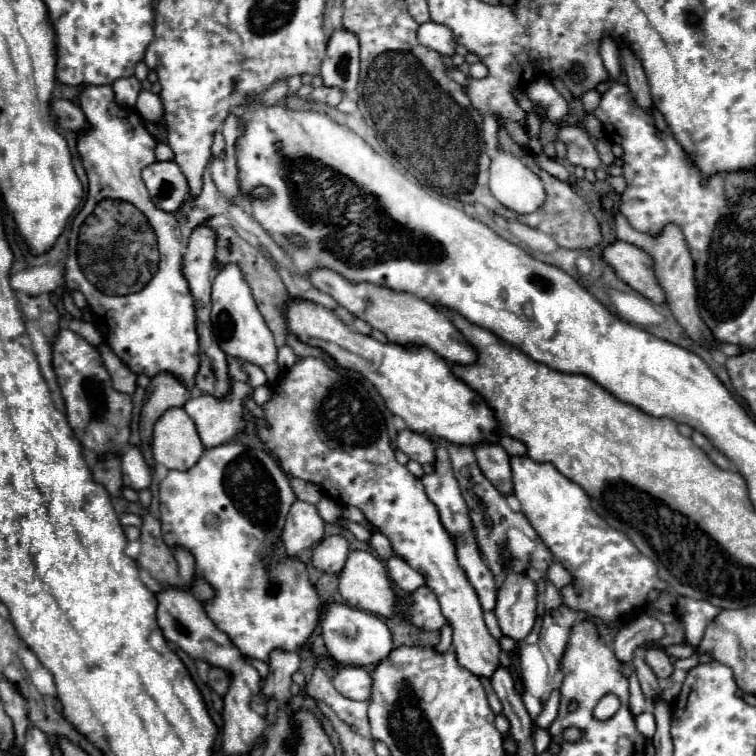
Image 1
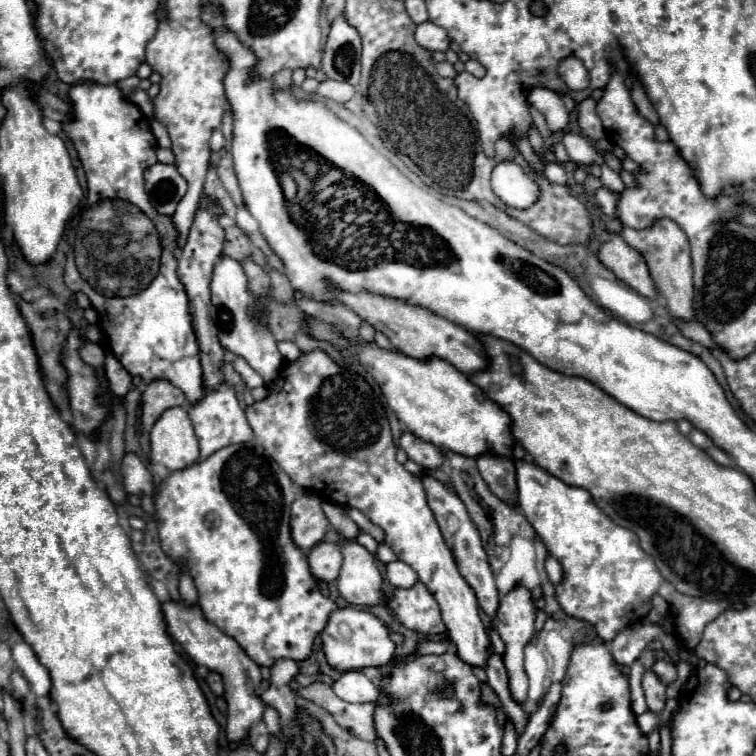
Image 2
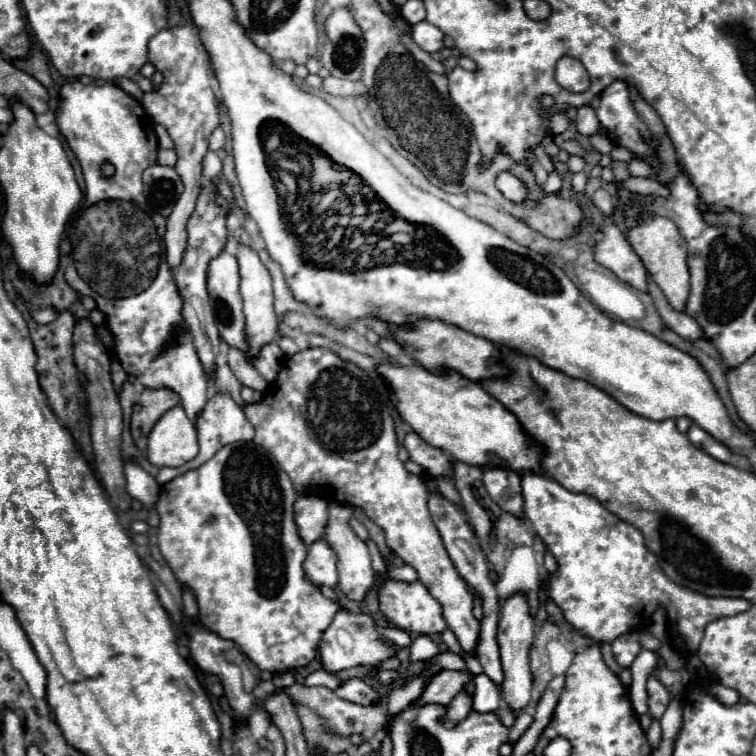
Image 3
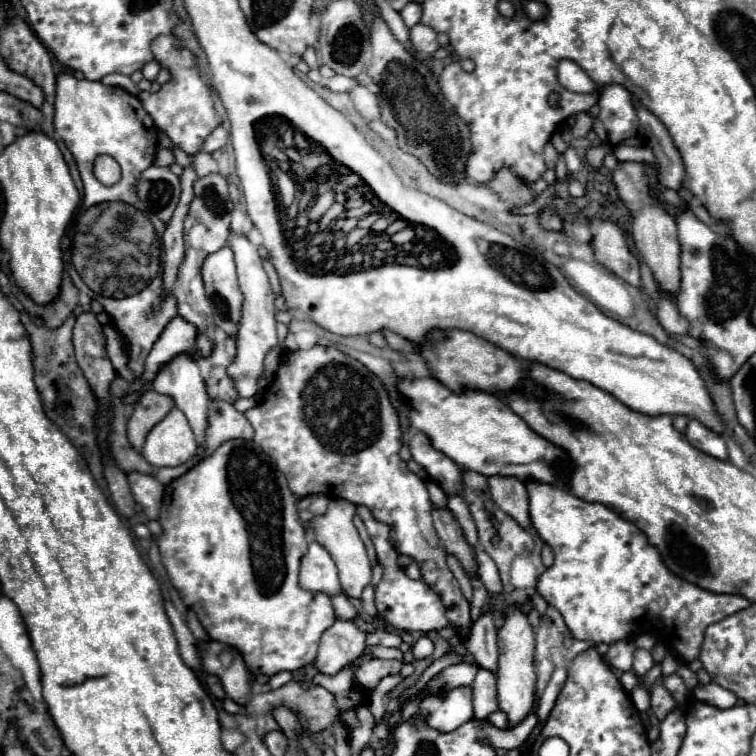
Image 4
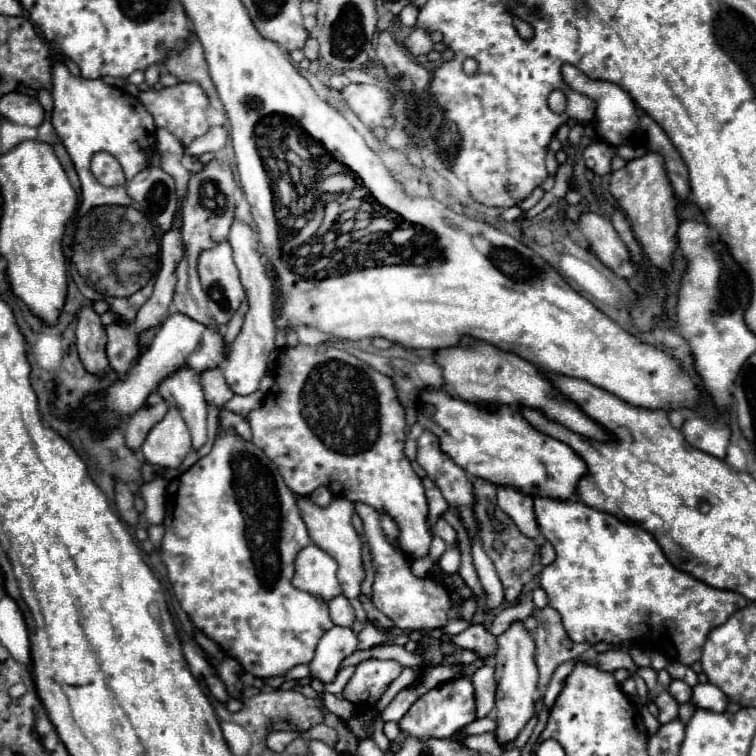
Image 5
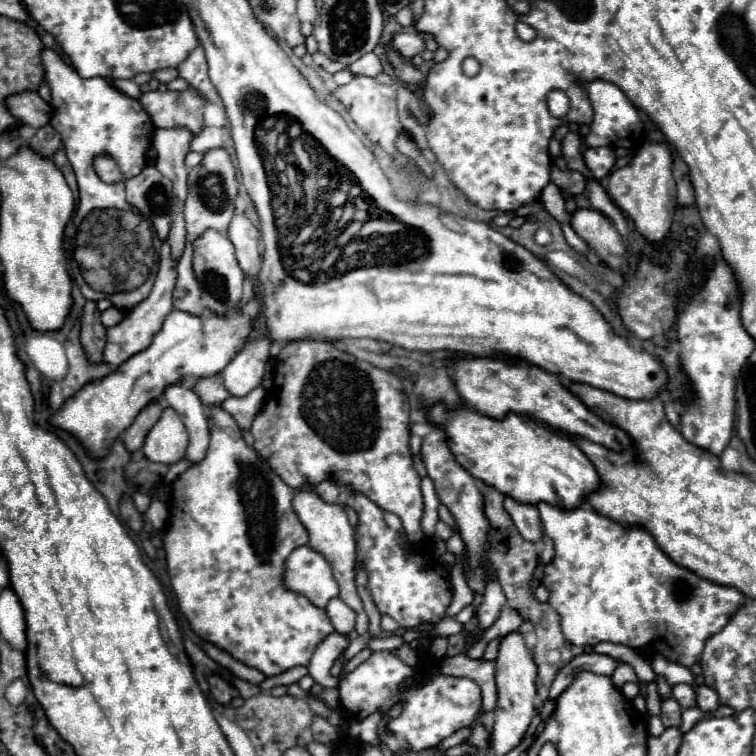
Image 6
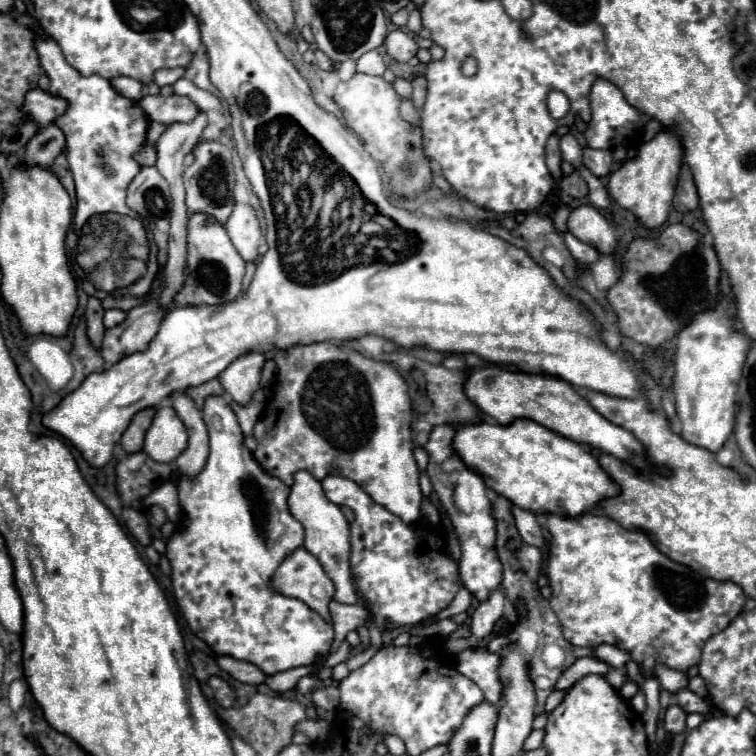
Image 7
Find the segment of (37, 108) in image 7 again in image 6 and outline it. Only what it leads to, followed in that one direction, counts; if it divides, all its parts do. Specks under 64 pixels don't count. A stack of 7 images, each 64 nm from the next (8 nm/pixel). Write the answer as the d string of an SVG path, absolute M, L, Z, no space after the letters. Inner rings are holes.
M22 92L16 96L8 96L8 110L16 120L28 124L32 128L42 128L48 124L52 114L52 104L46 104L38 92Z

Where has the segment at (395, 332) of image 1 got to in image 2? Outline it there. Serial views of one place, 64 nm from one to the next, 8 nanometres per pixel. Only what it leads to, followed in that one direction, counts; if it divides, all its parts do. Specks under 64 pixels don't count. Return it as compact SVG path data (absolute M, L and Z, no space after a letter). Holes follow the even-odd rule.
M330 284L330 292L336 296L336 300L340 304L344 304L352 312L356 312L374 330L380 330L382 334L386 334L390 338L392 346L396 350L404 352L406 356L420 358L420 360L428 358L428 356L438 356L466 374L474 374L474 372L484 370L488 366L482 344L476 340L476 336L472 332L464 330L462 326L458 326L458 324L454 324L454 322L450 322L450 320L446 320L430 310L426 310L424 306L416 306L416 304L410 304L410 302L398 300L398 298L386 298L386 296L372 294L372 292L352 294L352 292L344 292L336 284Z

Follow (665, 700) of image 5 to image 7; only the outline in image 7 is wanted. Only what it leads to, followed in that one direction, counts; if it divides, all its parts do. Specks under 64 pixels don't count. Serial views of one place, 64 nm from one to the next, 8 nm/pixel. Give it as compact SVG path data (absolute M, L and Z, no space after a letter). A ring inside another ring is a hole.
M678 704L668 706L668 710L664 714L664 728L666 728L666 732L680 734L684 730L684 726L686 726L686 712Z

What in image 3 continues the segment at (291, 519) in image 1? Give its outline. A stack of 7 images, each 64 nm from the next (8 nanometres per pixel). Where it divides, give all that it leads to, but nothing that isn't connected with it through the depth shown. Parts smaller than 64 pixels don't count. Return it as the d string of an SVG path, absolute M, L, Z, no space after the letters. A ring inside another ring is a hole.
M302 494L294 502L294 522L304 544L324 538L326 528L326 500L316 494Z

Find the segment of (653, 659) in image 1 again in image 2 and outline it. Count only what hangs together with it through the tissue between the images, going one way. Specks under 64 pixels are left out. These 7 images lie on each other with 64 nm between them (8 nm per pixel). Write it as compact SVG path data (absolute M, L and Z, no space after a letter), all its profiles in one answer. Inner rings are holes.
M656 660L652 670L656 672L656 676L664 682L664 684L670 684L676 680L676 666L672 662L666 662L666 660Z

